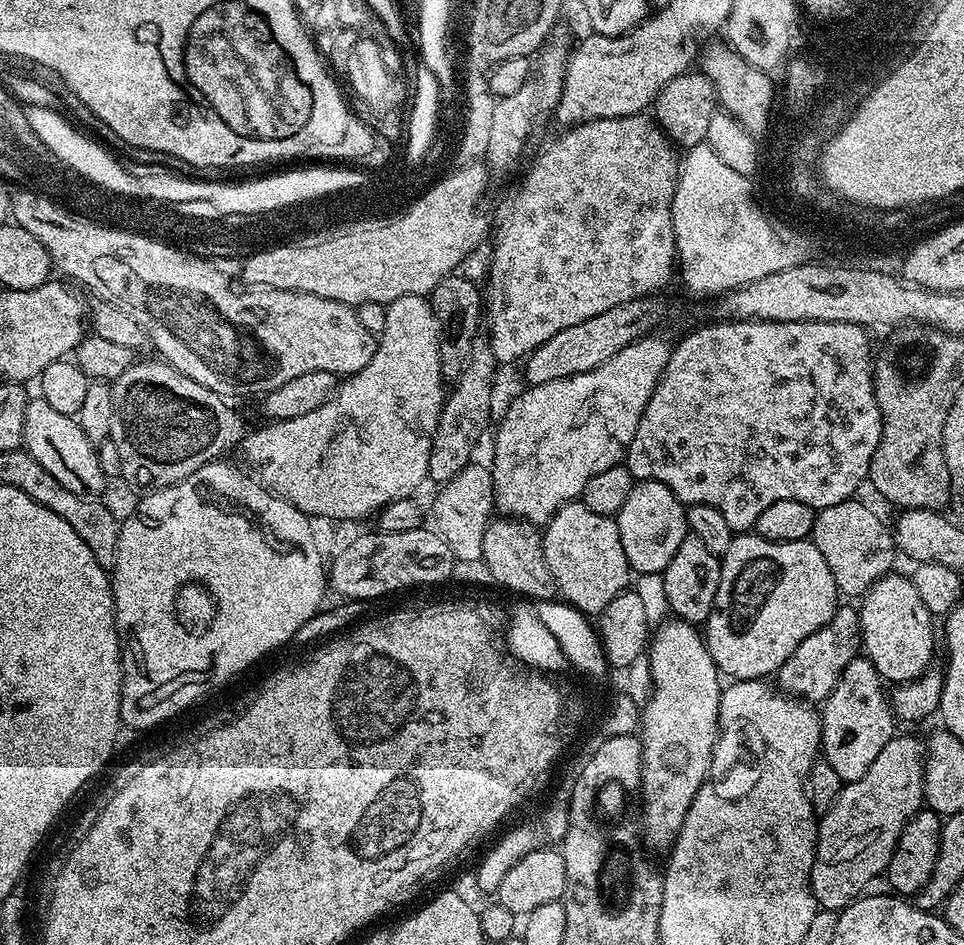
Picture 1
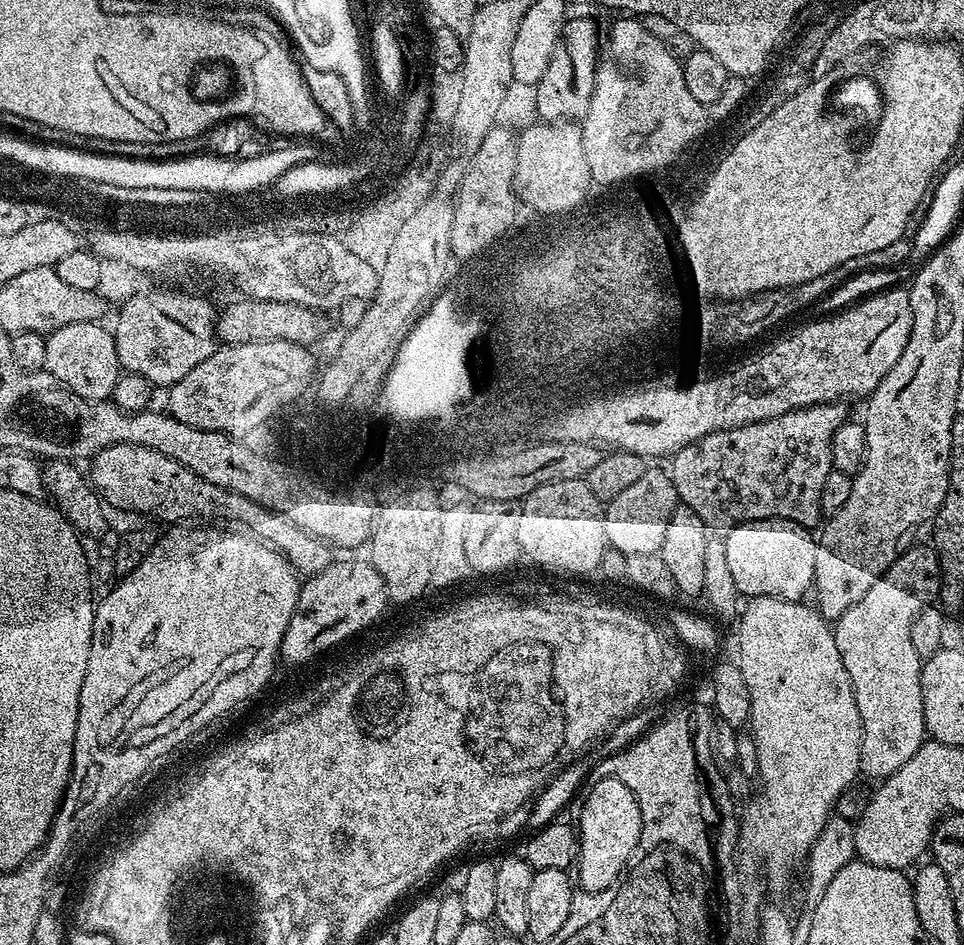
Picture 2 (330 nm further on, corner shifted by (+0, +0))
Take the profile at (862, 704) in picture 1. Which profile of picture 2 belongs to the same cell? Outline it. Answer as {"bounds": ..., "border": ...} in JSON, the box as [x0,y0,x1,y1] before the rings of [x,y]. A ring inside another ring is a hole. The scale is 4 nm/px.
{"bounds":[835,548,940,778],"border":[[[912,548],[901,551],[895,562],[890,565],[870,586],[869,592],[846,614],[835,621],[836,645],[838,654],[842,654],[842,662],[846,666],[846,674],[852,679],[854,698],[858,702],[858,714],[862,718],[862,750],[860,751],[860,770],[866,777],[883,778],[894,774],[898,766],[910,762],[916,751],[924,745],[926,729],[924,727],[924,711],[922,710],[922,682],[920,681],[920,665],[922,663],[918,650],[914,650],[912,627],[914,618],[929,607],[940,595],[940,560],[936,557],[936,549]]]}

